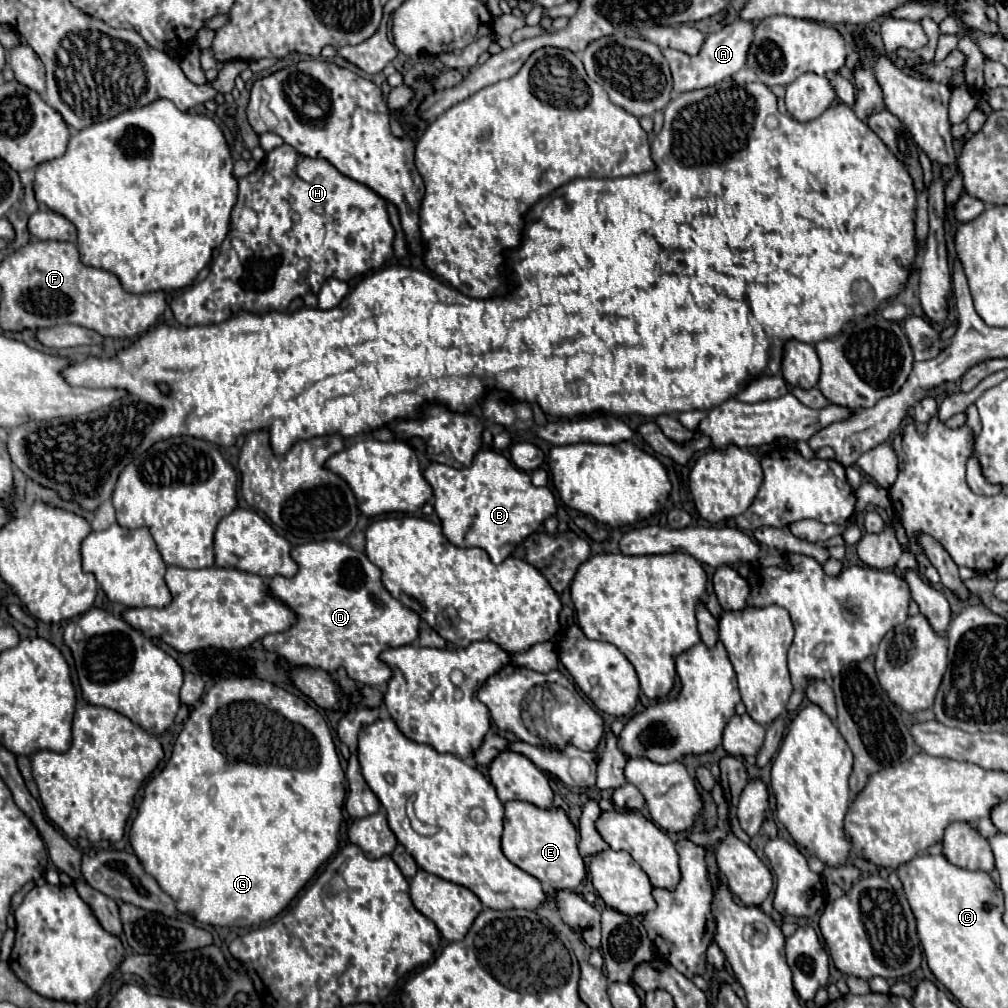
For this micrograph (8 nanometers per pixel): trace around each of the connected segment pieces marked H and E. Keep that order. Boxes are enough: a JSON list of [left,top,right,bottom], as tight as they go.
[[171,143,395,327],[501,801,585,889]]

